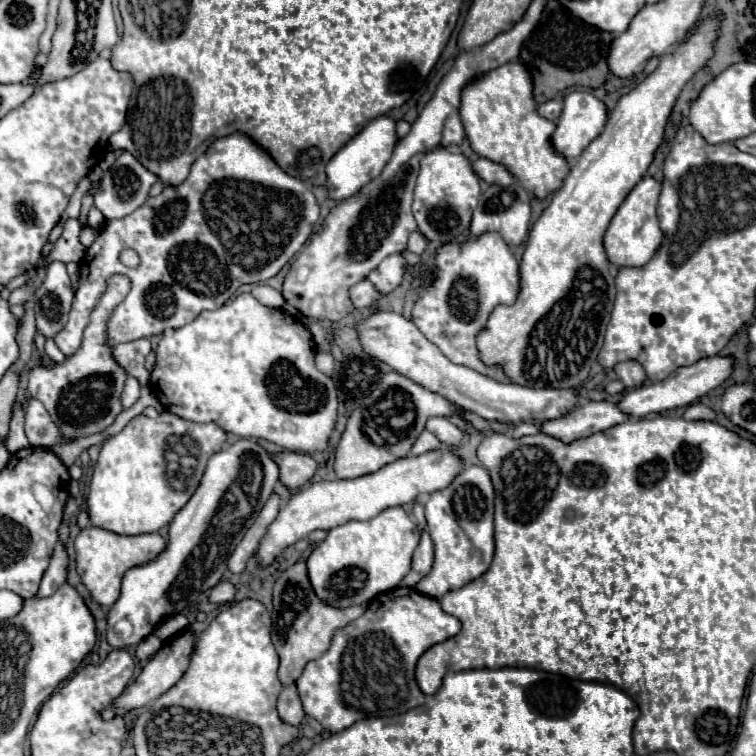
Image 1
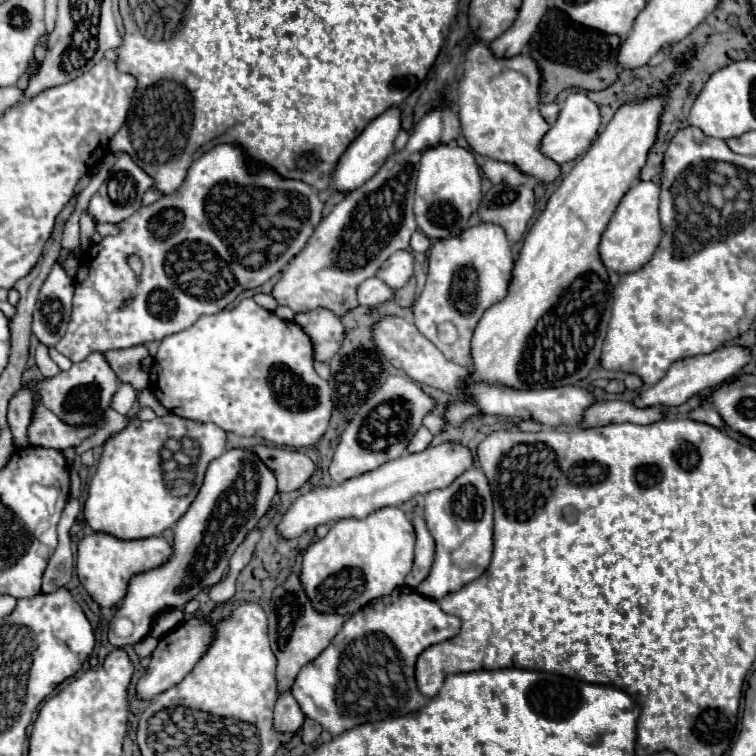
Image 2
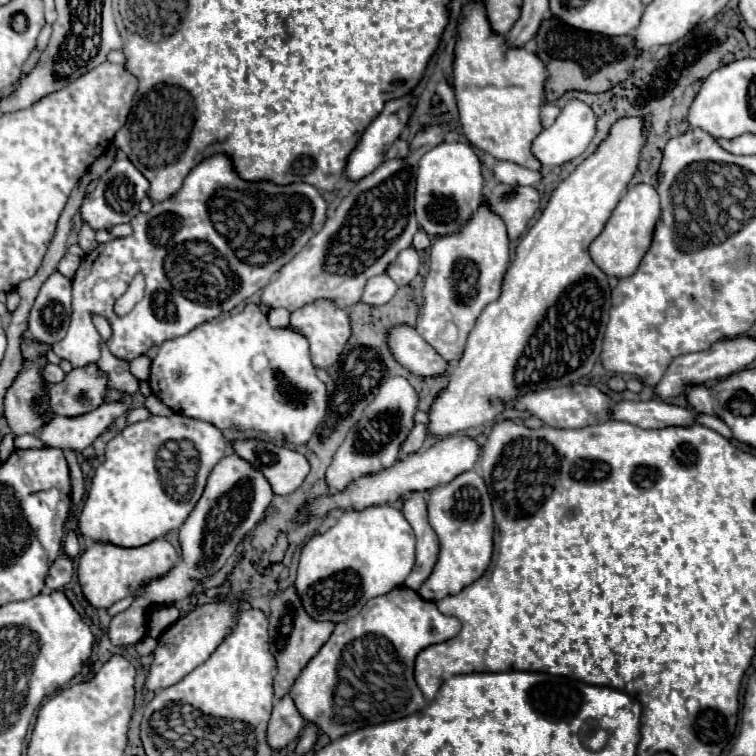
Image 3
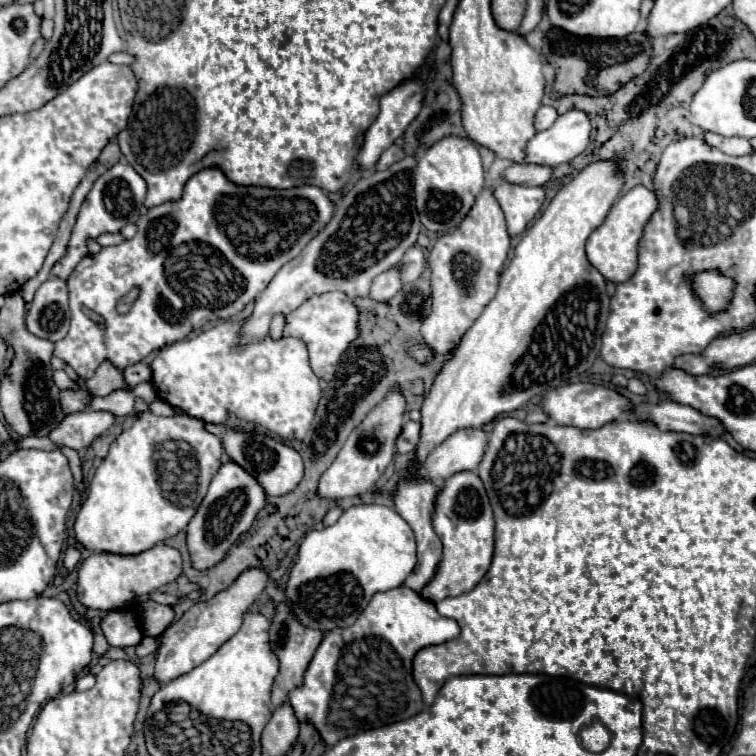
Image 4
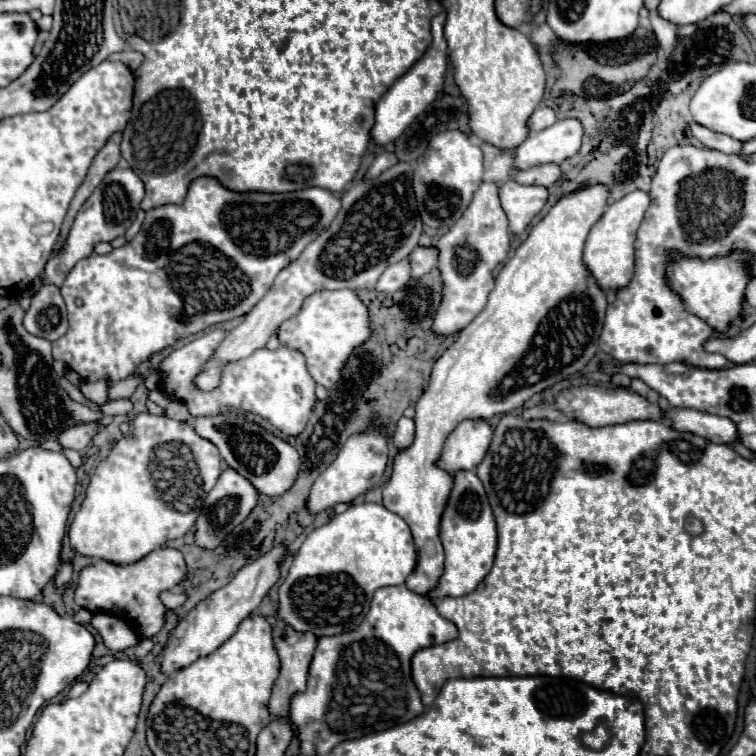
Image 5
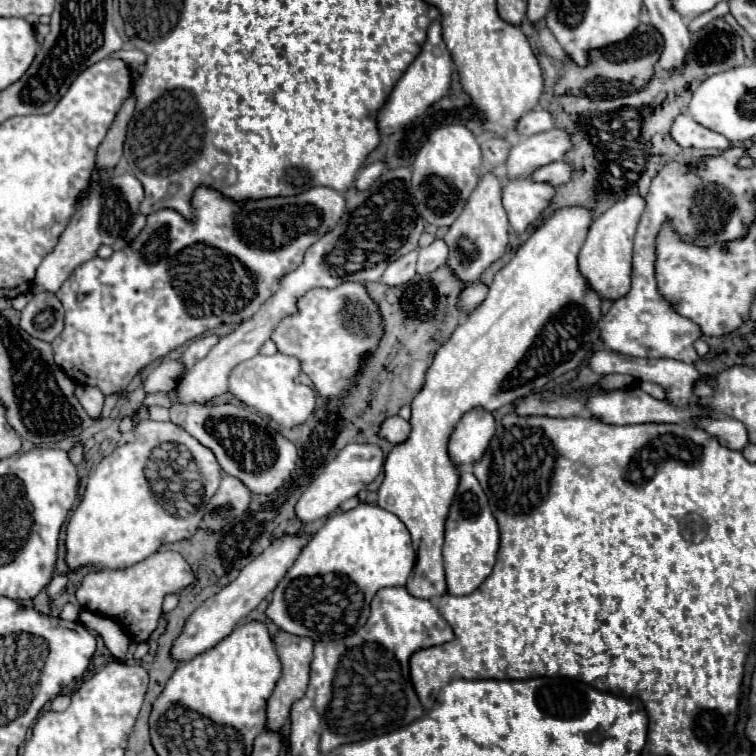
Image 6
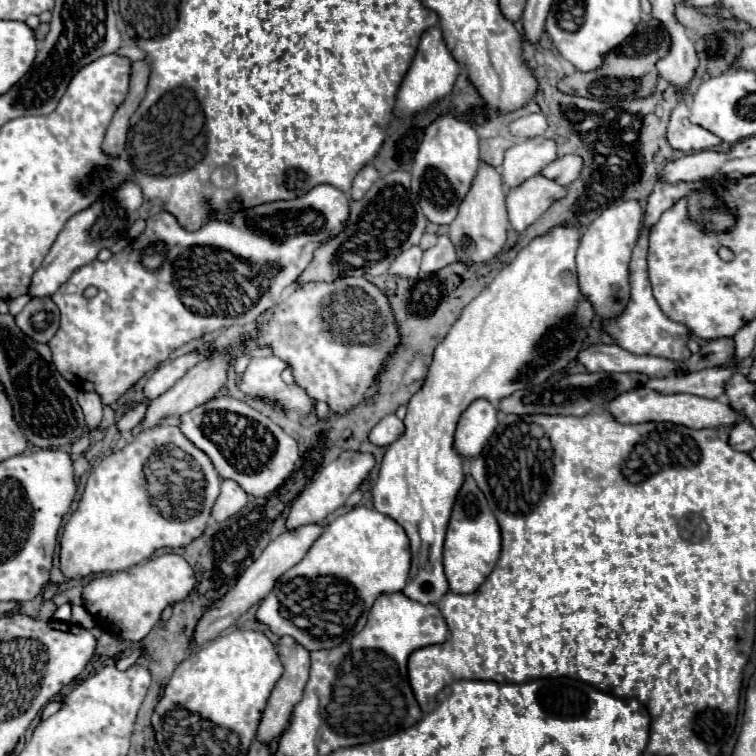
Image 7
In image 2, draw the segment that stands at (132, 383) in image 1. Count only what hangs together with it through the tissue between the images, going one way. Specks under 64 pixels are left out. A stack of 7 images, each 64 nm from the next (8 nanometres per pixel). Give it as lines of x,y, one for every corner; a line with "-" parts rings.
124,382
124,384
120,386
120,390
118,390
118,394
114,396
112,408
114,408
114,410
120,410
122,414
128,414
128,412
132,410
134,402
136,402
136,394
138,394
138,392
134,390
134,386
128,384
128,382

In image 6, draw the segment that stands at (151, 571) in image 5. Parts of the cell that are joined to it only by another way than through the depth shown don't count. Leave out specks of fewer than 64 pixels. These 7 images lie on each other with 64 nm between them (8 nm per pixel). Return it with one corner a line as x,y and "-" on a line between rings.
160,550
148,556
146,560
124,568
124,570
94,570
88,572
76,590
76,600
80,602
82,608
110,616
120,620
126,630
132,634
136,642
146,642
150,634
156,630
158,620
162,616
162,600
166,594
172,594
188,584
194,582
194,574
188,566
188,562
172,550

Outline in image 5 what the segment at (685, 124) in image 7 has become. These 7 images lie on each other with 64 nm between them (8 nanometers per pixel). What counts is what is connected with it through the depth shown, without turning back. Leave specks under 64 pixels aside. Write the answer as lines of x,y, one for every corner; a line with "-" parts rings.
690,124
688,130
686,130
688,136
694,136
702,146
706,148
714,148
714,150
720,150
724,154
740,154
744,142
740,140
734,140
730,136
724,136
724,134
718,134
718,132
712,132
700,124

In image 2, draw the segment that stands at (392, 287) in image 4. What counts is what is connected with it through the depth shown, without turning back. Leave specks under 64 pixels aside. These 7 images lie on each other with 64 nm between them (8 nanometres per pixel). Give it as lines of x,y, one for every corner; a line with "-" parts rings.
368,278
358,286
358,304
362,306
376,306
386,302
392,296
392,288
388,288
386,284
380,284
380,280
376,278

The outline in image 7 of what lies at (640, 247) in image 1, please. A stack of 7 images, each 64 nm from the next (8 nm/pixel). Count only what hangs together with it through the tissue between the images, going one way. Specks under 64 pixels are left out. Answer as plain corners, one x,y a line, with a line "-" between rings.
626,200
622,204
616,204
608,210
604,210
590,226
586,226
580,248
576,254
576,266
578,266
578,280
580,290
584,296
592,300
592,306
598,314
596,320
616,316
624,304
628,304
630,296
630,282
628,282
628,264
630,254
638,238
642,222
642,206
638,200

